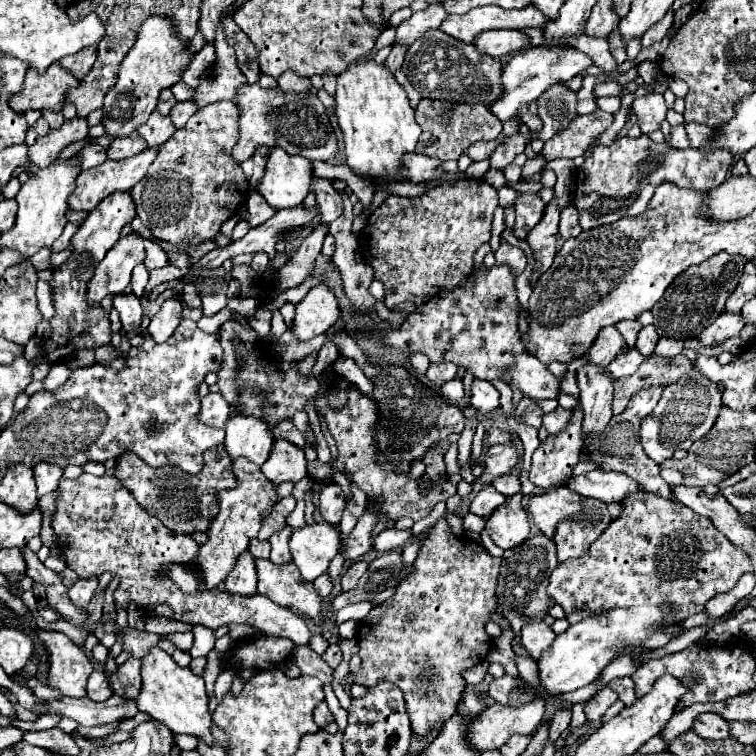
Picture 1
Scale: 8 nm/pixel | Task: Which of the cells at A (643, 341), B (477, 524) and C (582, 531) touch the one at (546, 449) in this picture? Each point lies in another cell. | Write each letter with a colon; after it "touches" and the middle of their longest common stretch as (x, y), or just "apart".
A: apart
B: apart
C: apart

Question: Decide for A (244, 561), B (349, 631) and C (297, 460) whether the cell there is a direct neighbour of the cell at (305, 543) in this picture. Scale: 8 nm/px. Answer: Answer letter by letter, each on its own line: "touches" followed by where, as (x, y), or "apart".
A: apart
B: apart
C: apart

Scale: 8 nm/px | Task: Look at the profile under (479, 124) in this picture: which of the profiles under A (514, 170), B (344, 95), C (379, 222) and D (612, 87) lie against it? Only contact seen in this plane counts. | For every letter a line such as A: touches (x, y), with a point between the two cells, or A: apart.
A: apart
B: touches (419, 128)
C: apart
D: apart

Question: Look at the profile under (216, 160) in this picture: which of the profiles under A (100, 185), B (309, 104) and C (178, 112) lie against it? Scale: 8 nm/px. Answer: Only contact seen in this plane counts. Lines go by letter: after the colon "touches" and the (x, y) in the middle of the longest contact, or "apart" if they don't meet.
A: touches (147, 169)
B: touches (237, 133)
C: touches (187, 119)

